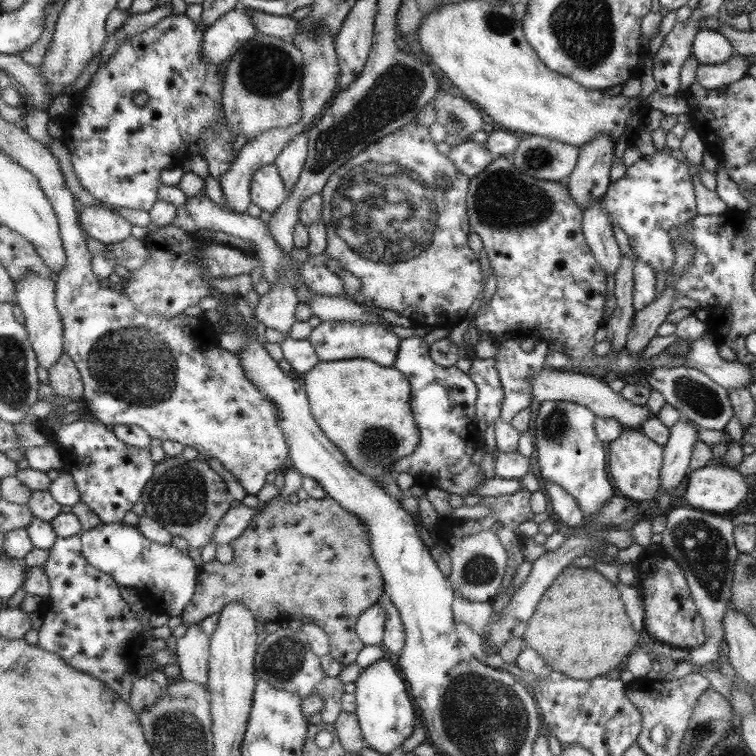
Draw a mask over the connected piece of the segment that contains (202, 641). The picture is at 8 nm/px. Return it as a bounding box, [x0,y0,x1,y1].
[173,623,210,688]

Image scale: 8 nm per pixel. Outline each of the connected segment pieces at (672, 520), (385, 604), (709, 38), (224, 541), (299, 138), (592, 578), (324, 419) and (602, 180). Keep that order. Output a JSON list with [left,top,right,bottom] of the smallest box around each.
[[659,504,739,666],[375,598,406,658],[692,28,733,65],[212,502,266,545],[274,133,308,195],[522,567,637,680],[303,358,419,487],[564,134,613,210]]

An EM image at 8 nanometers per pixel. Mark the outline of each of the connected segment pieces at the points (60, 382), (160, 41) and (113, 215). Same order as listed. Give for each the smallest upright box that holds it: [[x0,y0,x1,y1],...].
[[49,352,83,402],[55,14,223,213],[79,205,131,246]]

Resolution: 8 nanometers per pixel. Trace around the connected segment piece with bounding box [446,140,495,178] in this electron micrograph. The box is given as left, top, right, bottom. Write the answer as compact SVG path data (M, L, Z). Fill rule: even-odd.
M463 141L452 146L446 154L459 171L471 178L479 174L494 158L481 143Z

